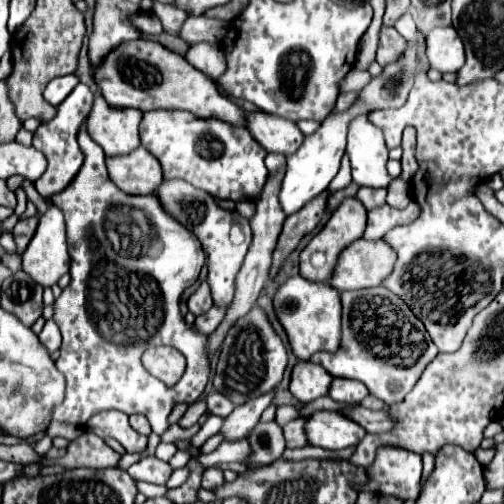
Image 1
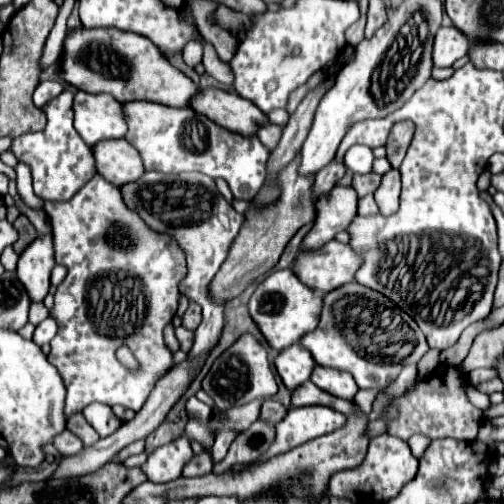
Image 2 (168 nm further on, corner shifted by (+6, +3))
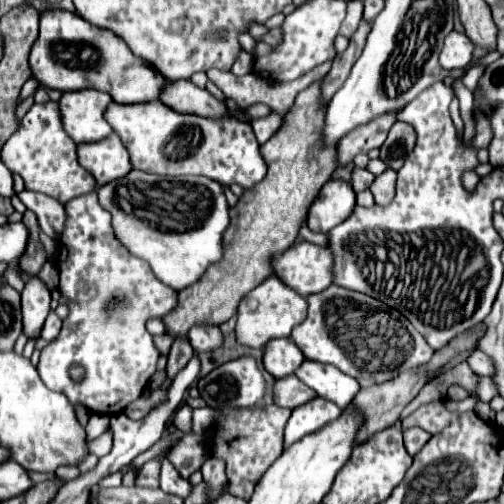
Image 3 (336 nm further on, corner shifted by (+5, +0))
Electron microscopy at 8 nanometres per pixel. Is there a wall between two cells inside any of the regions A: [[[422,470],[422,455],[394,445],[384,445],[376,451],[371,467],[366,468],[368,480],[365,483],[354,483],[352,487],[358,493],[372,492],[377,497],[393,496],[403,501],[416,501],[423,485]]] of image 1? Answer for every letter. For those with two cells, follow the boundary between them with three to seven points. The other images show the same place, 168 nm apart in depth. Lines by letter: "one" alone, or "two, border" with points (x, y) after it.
A: one

